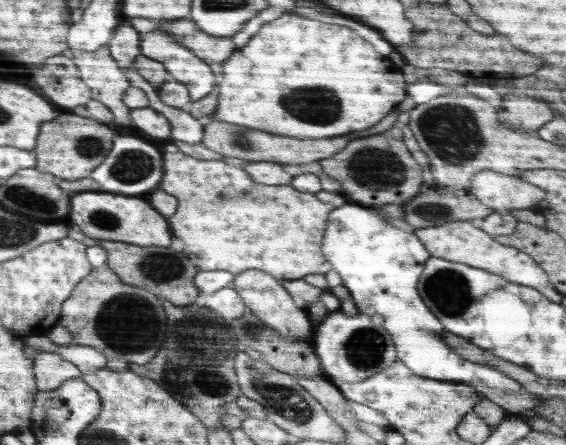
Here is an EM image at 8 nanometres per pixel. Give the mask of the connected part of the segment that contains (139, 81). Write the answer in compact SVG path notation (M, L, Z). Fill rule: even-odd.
M130 68L124 72L124 76L128 78L130 86L136 86L136 88L142 88L146 94L148 94L148 100L150 100L150 108L162 112L168 123L171 125L170 138L172 140L179 140L187 142L188 144L198 144L203 139L203 132L205 122L192 118L188 112L184 110L178 110L178 108L172 108L172 106L166 106L162 104L162 100L158 100L158 90L152 88L144 78L138 76L136 68Z

